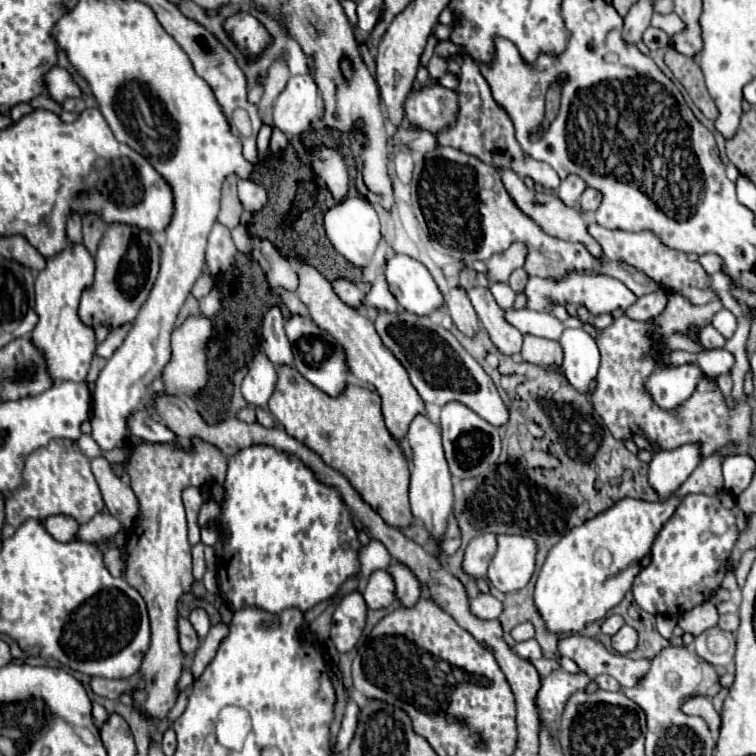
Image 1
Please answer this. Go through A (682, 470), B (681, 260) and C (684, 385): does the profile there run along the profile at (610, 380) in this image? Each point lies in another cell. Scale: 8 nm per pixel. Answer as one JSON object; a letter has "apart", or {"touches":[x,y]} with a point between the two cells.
{"A":{"touches":[682,444]},"B":{"touches":[690,302]},"C":{"touches":[656,404]}}

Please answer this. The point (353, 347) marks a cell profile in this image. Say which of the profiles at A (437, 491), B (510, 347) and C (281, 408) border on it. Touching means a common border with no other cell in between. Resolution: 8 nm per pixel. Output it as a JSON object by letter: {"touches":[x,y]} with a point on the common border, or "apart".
{"A":{"touches":[410,422]},"B":"apart","C":{"touches":[383,415]}}

